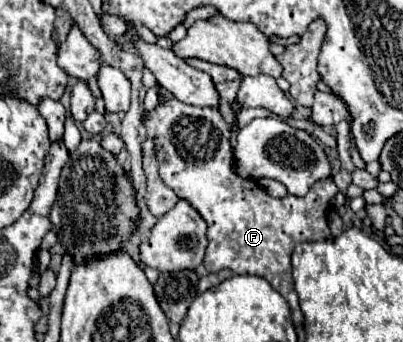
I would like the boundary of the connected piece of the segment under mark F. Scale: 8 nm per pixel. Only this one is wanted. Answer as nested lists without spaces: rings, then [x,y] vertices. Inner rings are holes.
[[[162,89],[162,101],[158,101],[156,109],[146,111],[142,109],[142,127],[144,137],[152,137],[156,141],[156,161],[160,179],[180,197],[192,203],[192,207],[202,215],[208,223],[208,247],[204,257],[204,267],[208,273],[218,273],[220,269],[230,269],[236,275],[258,275],[266,279],[286,301],[292,311],[292,321],[302,321],[302,311],[298,305],[298,295],[292,281],[292,267],[290,255],[296,243],[300,241],[322,241],[330,237],[328,227],[328,213],[330,213],[330,199],[338,193],[332,179],[316,181],[312,189],[304,197],[288,195],[284,199],[270,197],[256,181],[242,179],[234,173],[234,149],[230,145],[230,127],[220,115],[218,109],[212,107],[196,107],[180,103],[168,91]]]

